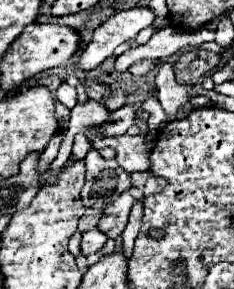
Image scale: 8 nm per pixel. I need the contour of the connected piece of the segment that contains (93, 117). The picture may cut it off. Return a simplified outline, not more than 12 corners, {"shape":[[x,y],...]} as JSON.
{"shape":[[94,100],[78,102],[56,160],[42,178],[66,164],[72,138],[106,122],[109,112]]}

